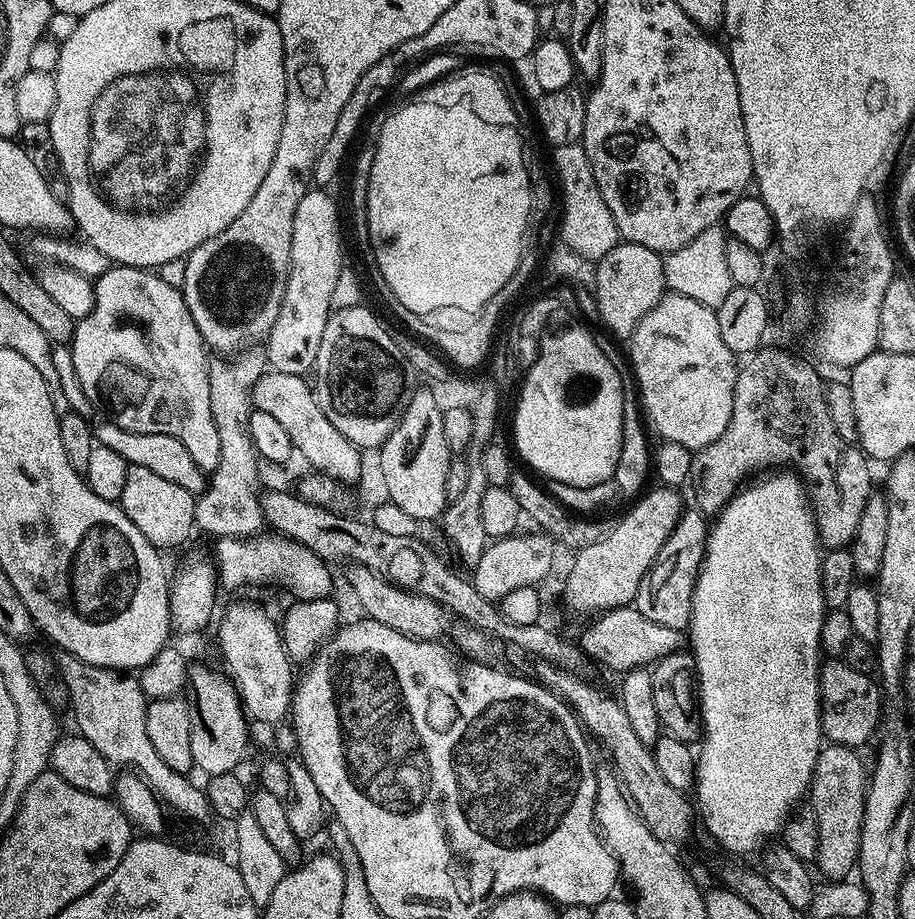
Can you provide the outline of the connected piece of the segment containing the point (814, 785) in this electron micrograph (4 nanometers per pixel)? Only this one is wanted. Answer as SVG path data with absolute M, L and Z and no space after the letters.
M825 743L819 754L818 762L815 763L809 788L808 803L812 806L812 819L818 824L818 854L815 865L831 881L845 879L855 869L858 860L859 842L861 838L861 826L865 810L866 791L868 785L868 770L860 755L855 749L846 745Z

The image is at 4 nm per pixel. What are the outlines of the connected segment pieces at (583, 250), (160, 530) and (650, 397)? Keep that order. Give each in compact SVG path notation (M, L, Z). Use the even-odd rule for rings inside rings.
M581 143L564 144L555 147L554 164L558 172L558 190L560 204L562 200L562 224L560 226L561 243L571 249L578 256L598 262L620 242L617 224L598 184L594 181L594 174L590 162Z
M131 466L126 474L126 490L122 490L122 498L118 501L126 518L146 534L146 538L157 550L176 548L188 540L188 535L196 528L196 496L182 490L182 486L174 486L174 482L166 482L166 478L145 470L142 466Z
M669 291L638 322L630 337L630 367L647 423L660 440L699 450L722 438L734 410L737 353L722 342L715 311Z

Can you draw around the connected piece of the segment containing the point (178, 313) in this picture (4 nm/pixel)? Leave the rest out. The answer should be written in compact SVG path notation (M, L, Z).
M125 264L110 266L101 276L94 280L94 306L90 314L75 321L75 328L70 343L70 358L74 362L74 374L78 374L78 382L90 398L90 402L100 411L105 412L107 419L117 424L122 430L134 430L134 434L170 434L170 438L178 438L182 446L186 446L186 454L194 458L194 466L198 466L206 474L212 473L218 466L218 458L222 454L222 441L218 438L218 426L214 426L214 414L210 410L210 378L208 377L208 366L210 363L210 352L206 347L202 334L190 314L190 310L184 301L183 291L167 282L162 282L159 271L147 268L131 268Z

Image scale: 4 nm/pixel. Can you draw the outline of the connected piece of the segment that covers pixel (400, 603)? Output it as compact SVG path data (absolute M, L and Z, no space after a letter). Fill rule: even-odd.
M352 564L349 567L348 584L360 603L365 617L374 622L382 622L382 626L390 626L390 630L398 630L398 634L406 634L415 640L443 641L450 632L450 616L444 607L425 596L407 592L388 581L387 576L379 576L361 564Z

